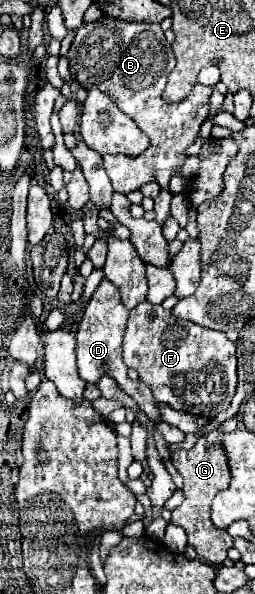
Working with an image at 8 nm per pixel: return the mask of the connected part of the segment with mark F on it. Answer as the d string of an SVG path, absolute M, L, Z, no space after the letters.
M141 302L129 314L123 354L127 368L139 372L159 404L203 418L215 418L231 404L237 388L237 358L235 344L223 332L179 320L163 306Z

